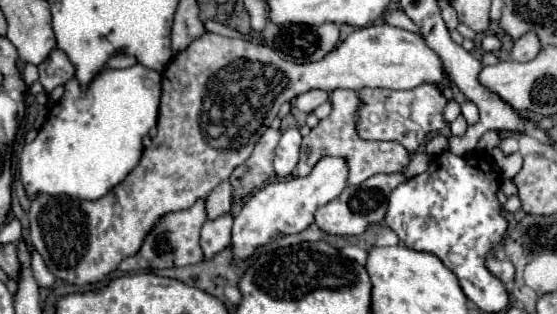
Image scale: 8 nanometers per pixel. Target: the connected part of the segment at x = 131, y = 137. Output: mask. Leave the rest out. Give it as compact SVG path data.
M135 63L133 67L127 69L105 67L91 79L87 89L81 89L77 77L71 77L65 83L65 93L59 99L59 105L53 105L35 141L23 147L19 169L21 169L21 183L29 199L33 199L37 193L69 195L89 201L107 195L139 163L139 157L143 153L143 137L151 131L151 127L157 125L159 99L161 99L161 73L141 63Z

